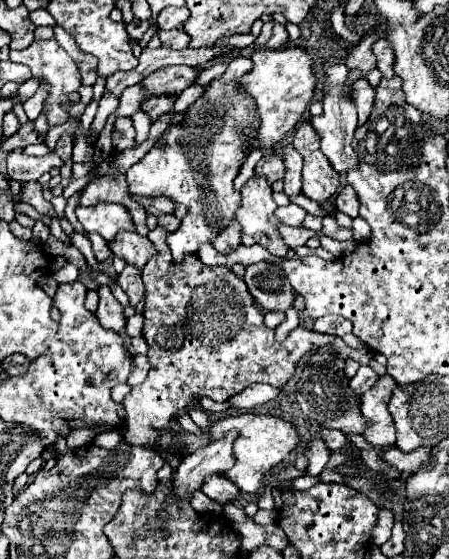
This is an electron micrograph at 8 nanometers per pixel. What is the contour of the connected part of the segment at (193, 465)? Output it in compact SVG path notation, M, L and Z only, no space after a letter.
M232 431L232 433L226 433L224 439L184 455L176 471L176 481L172 481L176 497L170 501L190 501L192 491L200 489L206 477L228 471L234 465L234 455L232 455L234 439L236 439L236 433Z

